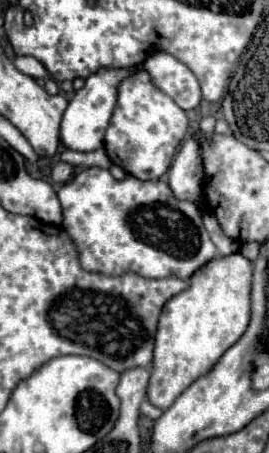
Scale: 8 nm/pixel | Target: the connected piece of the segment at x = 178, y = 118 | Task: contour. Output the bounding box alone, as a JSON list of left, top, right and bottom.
[105,69,187,181]

